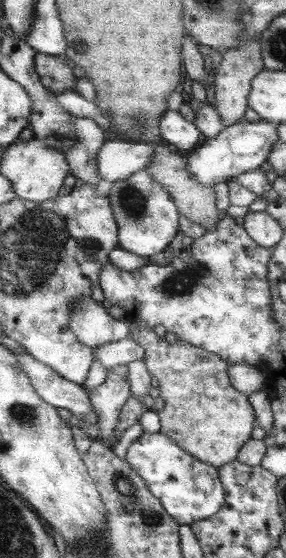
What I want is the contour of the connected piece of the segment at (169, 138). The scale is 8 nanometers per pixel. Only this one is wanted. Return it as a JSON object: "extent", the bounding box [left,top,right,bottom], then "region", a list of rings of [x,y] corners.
{"extent":[159,108,201,152],"region":[[[169,108],[159,120],[159,129],[162,138],[178,151],[190,152],[199,147],[201,131],[197,125],[187,121],[178,110]]]}

